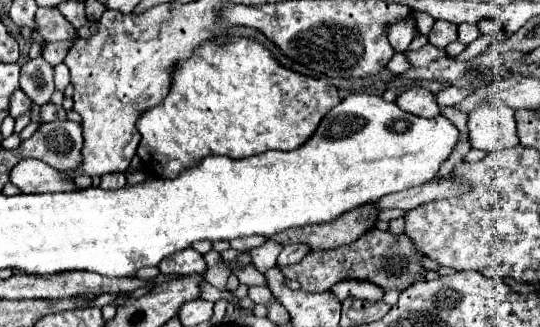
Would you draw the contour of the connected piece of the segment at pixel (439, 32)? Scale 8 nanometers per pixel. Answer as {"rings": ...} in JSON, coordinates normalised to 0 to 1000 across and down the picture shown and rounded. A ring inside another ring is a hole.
{"rings":[[[807,61],[793,122],[796,135],[807,135],[811,147],[826,147],[833,128],[841,128],[848,116],[848,80],[822,67],[822,61]]]}

